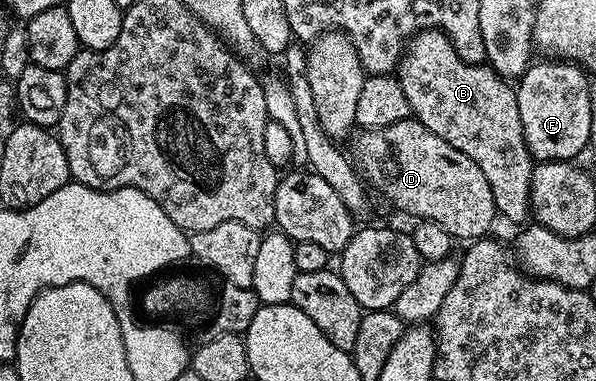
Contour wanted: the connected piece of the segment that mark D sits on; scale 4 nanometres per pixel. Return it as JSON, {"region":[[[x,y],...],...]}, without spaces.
{"region":[[[412,117],[360,134],[357,159],[355,155],[360,174],[370,188],[382,191],[399,210],[413,215],[414,220],[430,219],[443,225],[457,241],[476,241],[492,232],[493,219],[498,218],[495,197],[483,169],[471,157],[447,145],[443,137],[435,137],[431,129]]]}

